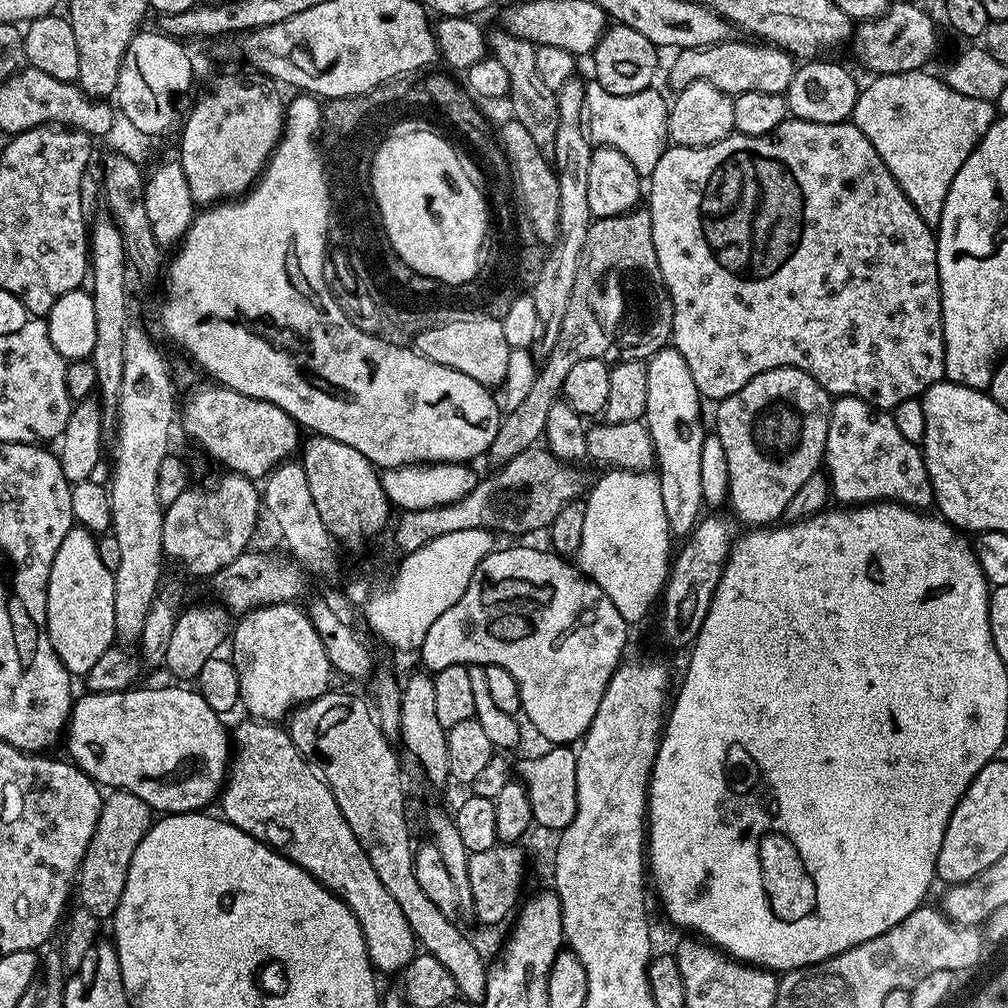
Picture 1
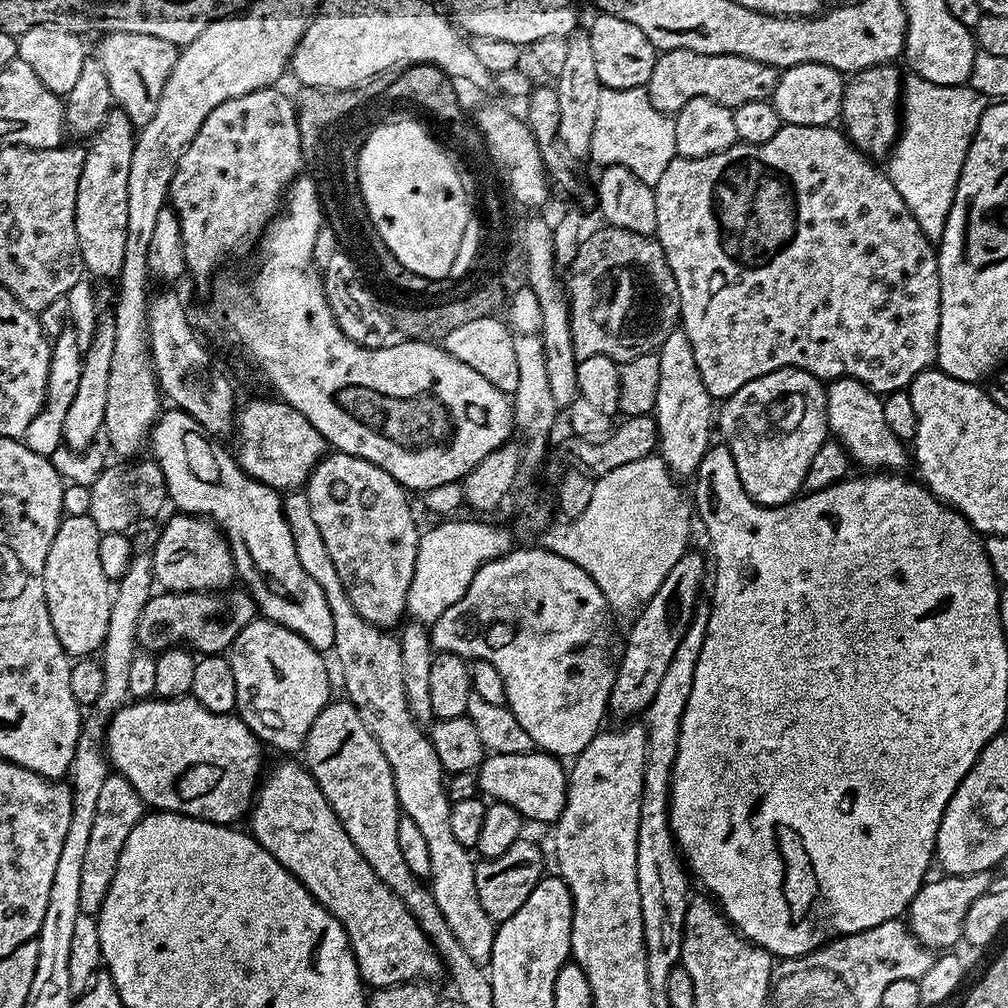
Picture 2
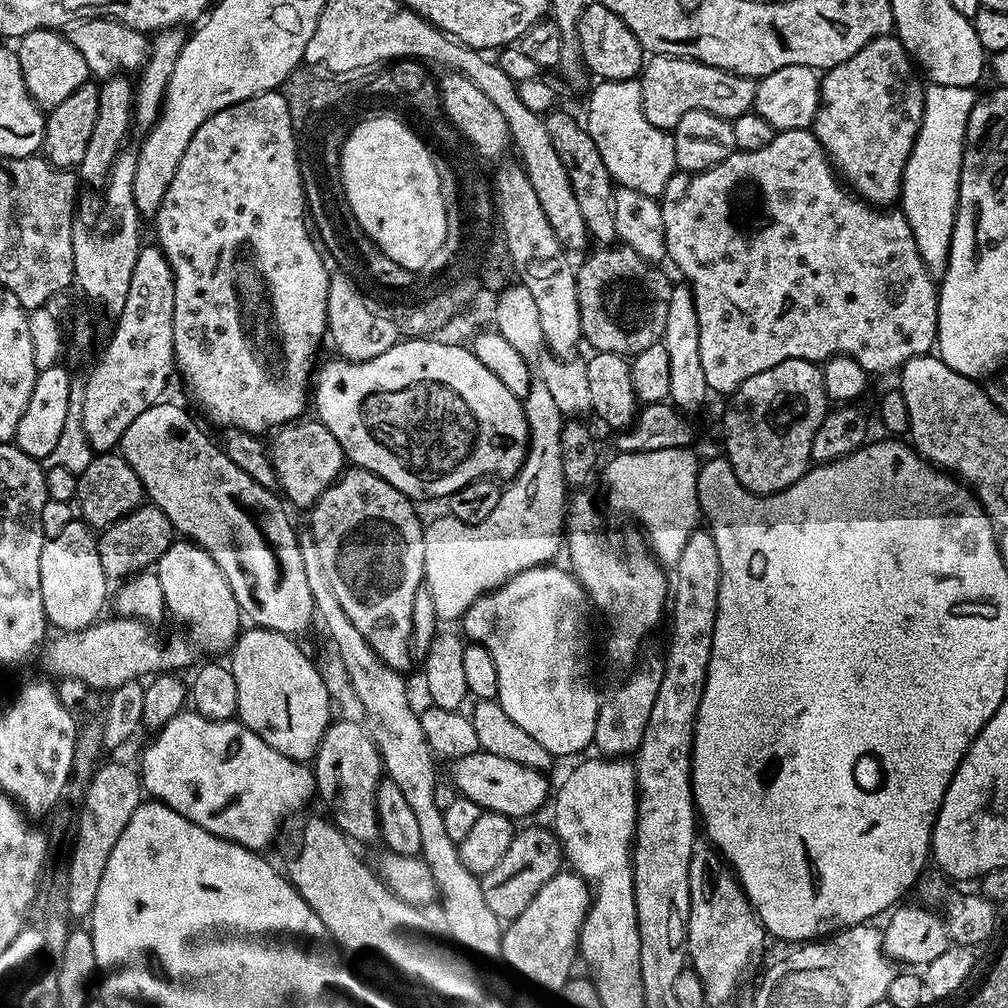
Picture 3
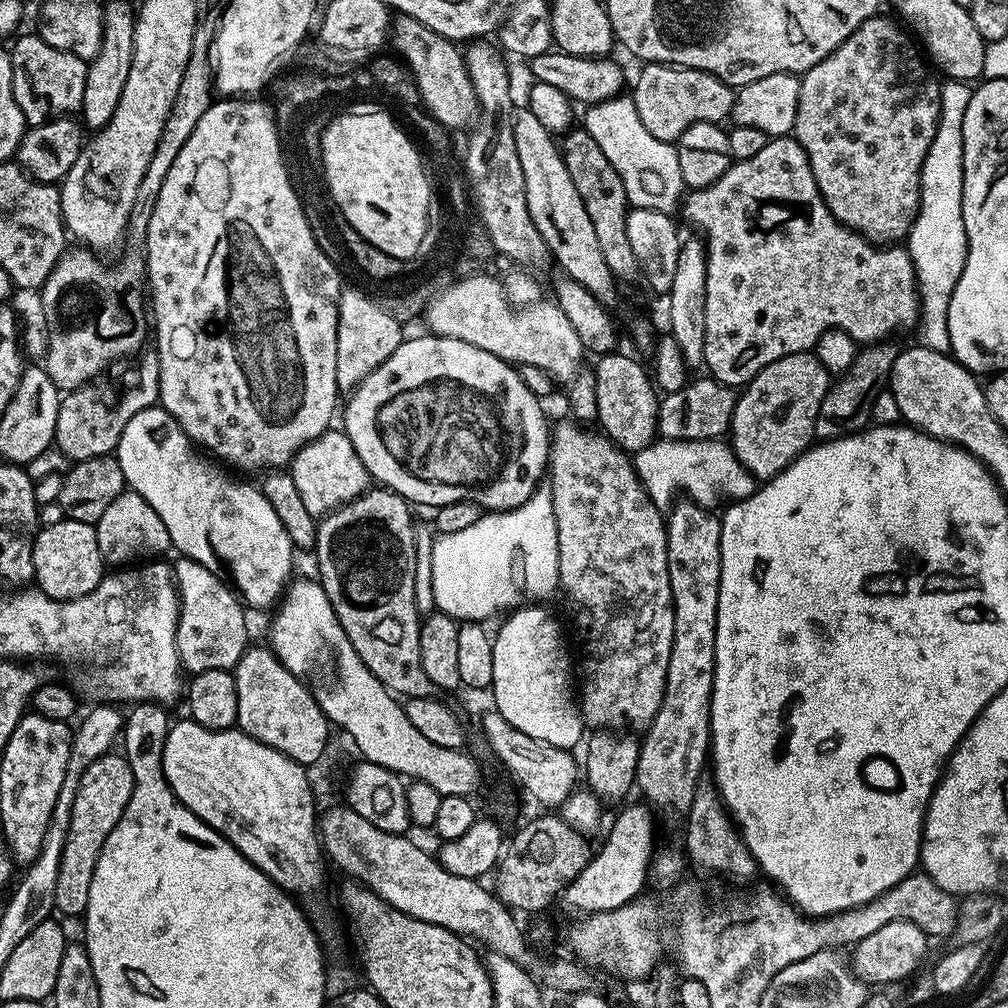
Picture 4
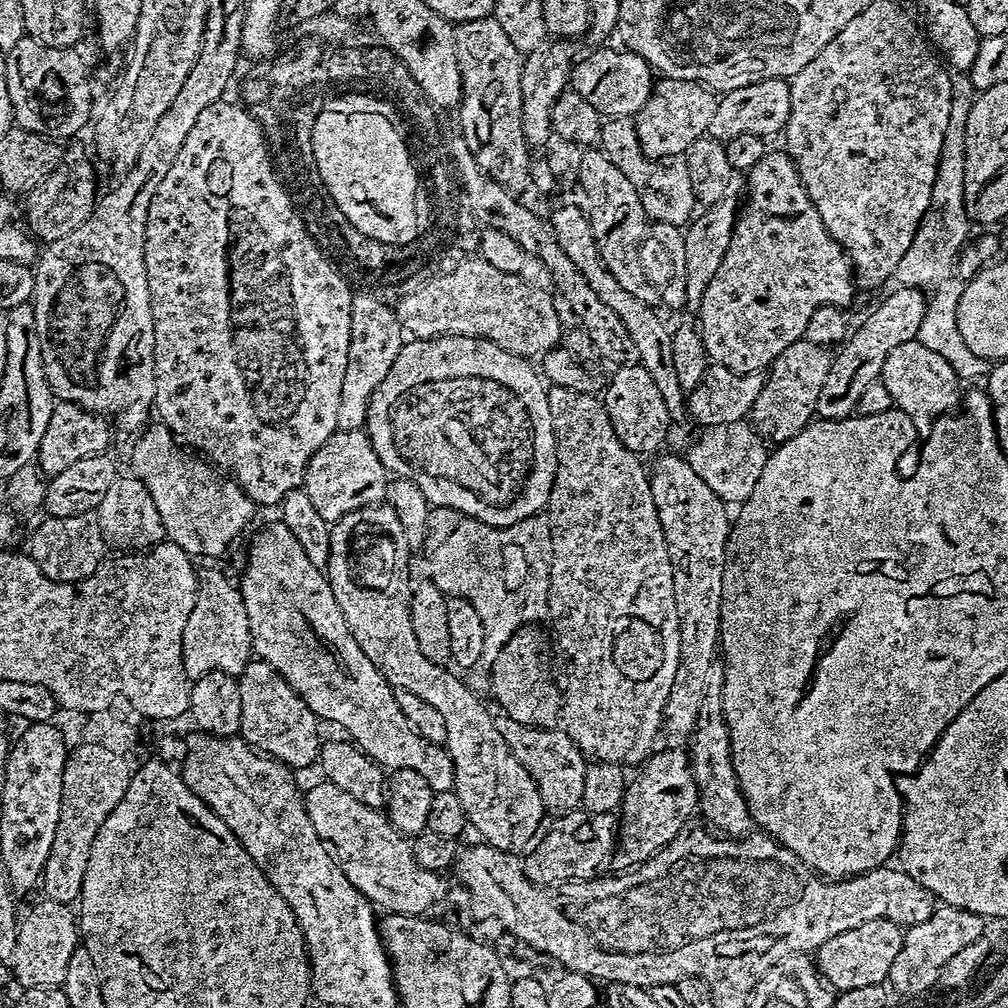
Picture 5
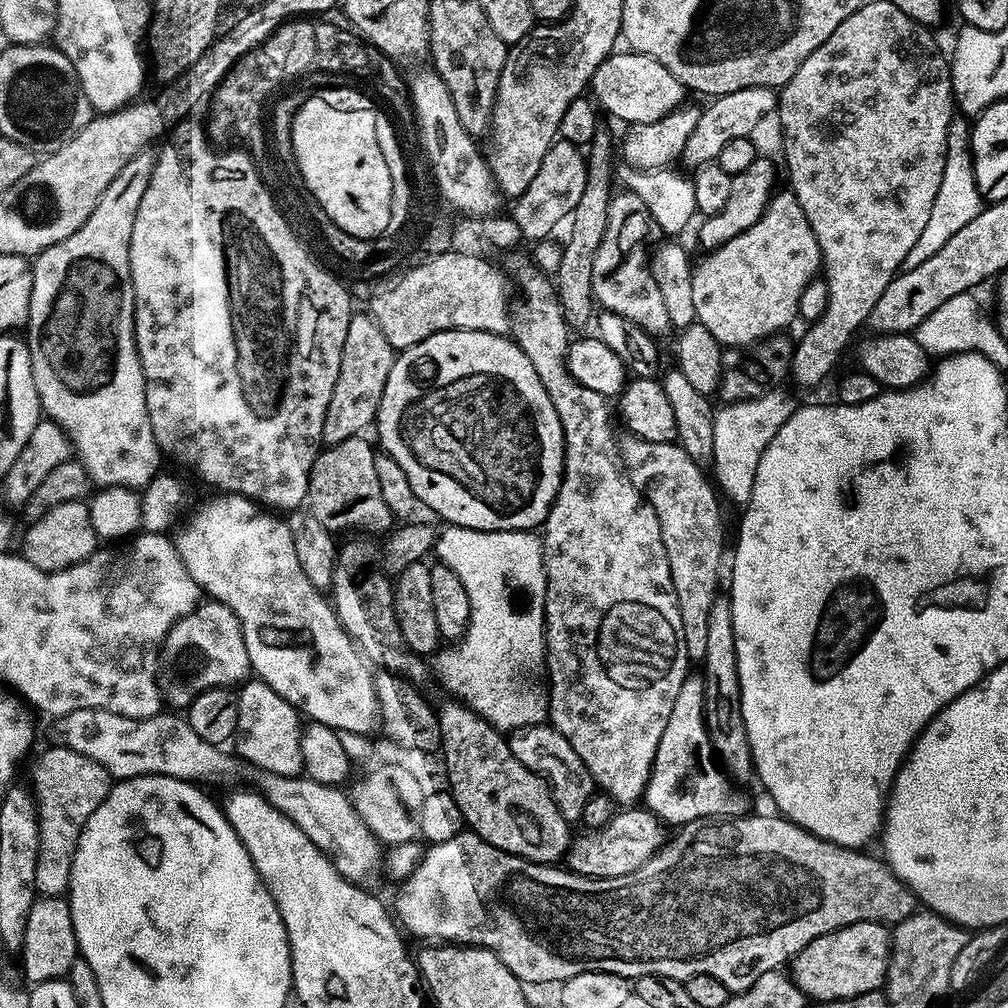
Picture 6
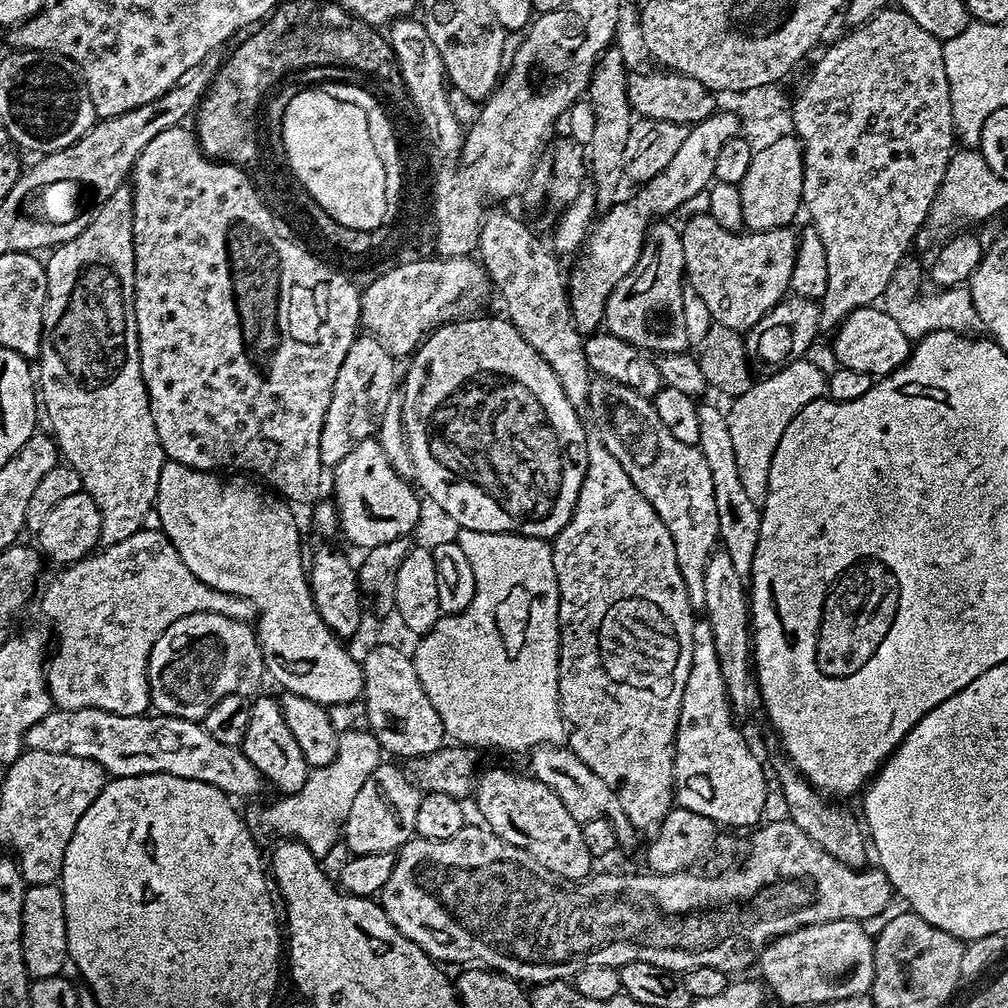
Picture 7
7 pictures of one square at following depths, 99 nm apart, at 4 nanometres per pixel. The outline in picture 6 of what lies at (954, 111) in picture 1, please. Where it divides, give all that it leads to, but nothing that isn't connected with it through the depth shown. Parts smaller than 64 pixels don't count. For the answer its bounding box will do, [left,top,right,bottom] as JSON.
[903,114,982,270]

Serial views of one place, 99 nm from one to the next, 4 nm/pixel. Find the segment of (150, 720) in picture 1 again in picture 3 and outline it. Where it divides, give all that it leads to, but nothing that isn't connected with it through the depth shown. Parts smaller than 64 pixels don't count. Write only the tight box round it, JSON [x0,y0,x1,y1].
[138,710,316,850]

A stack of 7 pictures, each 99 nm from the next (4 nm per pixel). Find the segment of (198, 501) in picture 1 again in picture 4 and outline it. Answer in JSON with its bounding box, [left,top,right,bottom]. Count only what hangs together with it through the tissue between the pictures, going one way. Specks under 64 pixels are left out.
[174,558,249,673]

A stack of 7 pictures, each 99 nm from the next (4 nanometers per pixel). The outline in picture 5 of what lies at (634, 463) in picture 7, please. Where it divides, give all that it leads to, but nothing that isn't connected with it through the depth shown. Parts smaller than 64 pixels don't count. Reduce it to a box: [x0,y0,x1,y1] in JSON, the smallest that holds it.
[648,455,730,738]

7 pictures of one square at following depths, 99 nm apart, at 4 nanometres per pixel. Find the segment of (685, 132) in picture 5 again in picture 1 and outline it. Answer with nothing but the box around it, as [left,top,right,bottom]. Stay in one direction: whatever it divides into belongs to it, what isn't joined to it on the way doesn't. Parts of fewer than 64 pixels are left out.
[668,38,798,98]

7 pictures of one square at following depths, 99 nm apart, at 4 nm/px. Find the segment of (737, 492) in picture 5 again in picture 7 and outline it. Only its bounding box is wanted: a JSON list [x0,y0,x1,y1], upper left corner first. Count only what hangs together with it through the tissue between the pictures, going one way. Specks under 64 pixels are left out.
[727,359,826,502]

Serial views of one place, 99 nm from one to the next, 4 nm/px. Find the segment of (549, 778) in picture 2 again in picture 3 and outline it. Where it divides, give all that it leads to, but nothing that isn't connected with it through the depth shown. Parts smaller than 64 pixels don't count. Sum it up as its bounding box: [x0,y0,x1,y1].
[450,750,550,818]

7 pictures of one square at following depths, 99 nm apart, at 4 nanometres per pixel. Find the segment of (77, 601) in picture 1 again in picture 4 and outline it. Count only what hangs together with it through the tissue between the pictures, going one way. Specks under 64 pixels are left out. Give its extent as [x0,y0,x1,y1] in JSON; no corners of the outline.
[32,518,106,600]

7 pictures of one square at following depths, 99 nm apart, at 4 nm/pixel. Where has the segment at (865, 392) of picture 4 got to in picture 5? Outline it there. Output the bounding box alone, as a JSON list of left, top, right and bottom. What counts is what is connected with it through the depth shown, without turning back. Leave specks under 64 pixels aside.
[816,292,922,420]

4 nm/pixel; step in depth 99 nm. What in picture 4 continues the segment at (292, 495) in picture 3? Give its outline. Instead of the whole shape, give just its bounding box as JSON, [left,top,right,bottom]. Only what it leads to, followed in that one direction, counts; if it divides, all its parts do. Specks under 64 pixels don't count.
[290,430,370,518]

